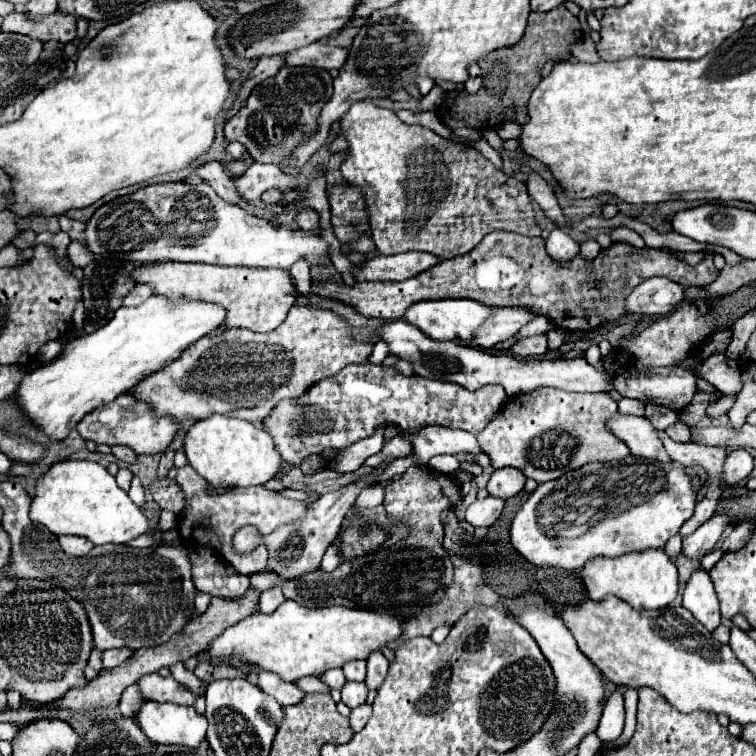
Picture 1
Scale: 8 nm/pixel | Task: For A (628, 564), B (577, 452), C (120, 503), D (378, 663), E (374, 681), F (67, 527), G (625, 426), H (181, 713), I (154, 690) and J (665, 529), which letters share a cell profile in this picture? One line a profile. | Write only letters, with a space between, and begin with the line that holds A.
A
B
C F
D E
G
H
I
J

